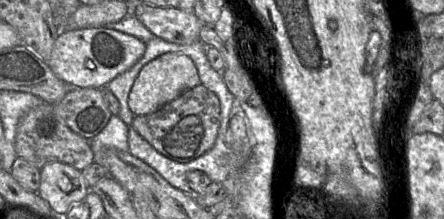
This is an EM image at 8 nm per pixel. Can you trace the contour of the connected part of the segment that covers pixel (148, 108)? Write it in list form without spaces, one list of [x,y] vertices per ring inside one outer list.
[[[167,53],[147,63],[138,74],[128,96],[128,106],[135,116],[151,114],[183,92],[200,85],[195,64],[186,55]]]

